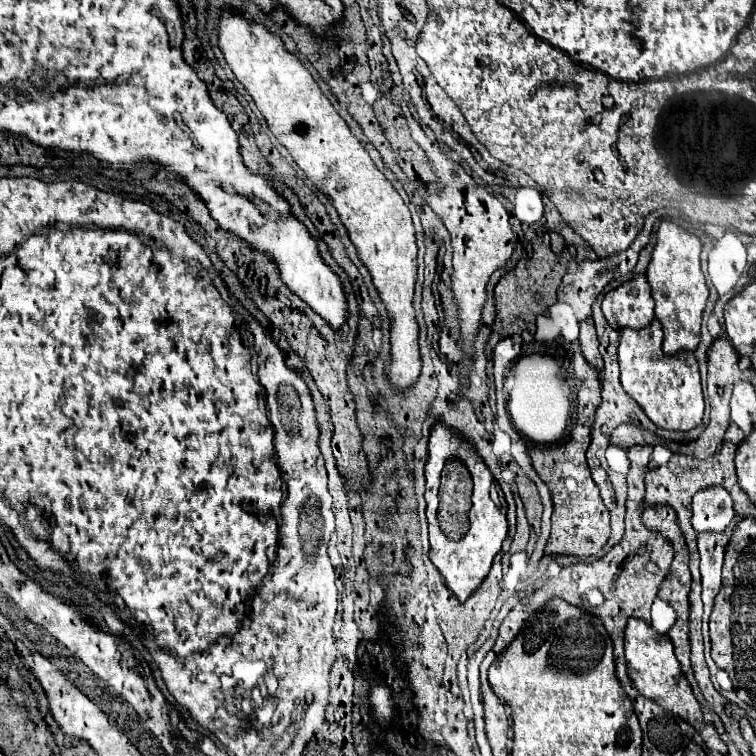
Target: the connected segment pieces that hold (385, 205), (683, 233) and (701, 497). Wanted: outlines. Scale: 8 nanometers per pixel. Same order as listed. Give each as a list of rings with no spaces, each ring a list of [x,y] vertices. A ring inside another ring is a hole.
[[[224,8],[218,24],[218,46],[236,80],[242,82],[266,118],[270,132],[282,146],[286,146],[294,162],[336,208],[352,244],[356,246],[358,258],[368,268],[372,284],[376,286],[390,316],[390,362],[386,366],[386,376],[396,392],[402,394],[410,390],[418,382],[422,356],[412,304],[414,284],[418,278],[418,246],[408,206],[390,180],[386,180],[386,176],[374,166],[364,146],[322,94],[306,66],[296,54],[290,54],[284,48],[282,38],[274,36],[264,24],[248,20],[232,8]],[[288,120],[306,122],[298,122],[300,128],[288,136]]]
[[[670,220],[660,224],[646,276],[652,286],[652,298],[656,302],[656,318],[664,328],[664,354],[676,354],[680,350],[694,352],[700,342],[702,312],[710,294],[700,268],[700,252],[702,242],[698,236]]]
[[[710,486],[692,498],[692,526],[696,532],[722,532],[734,518],[732,498],[724,488]]]

